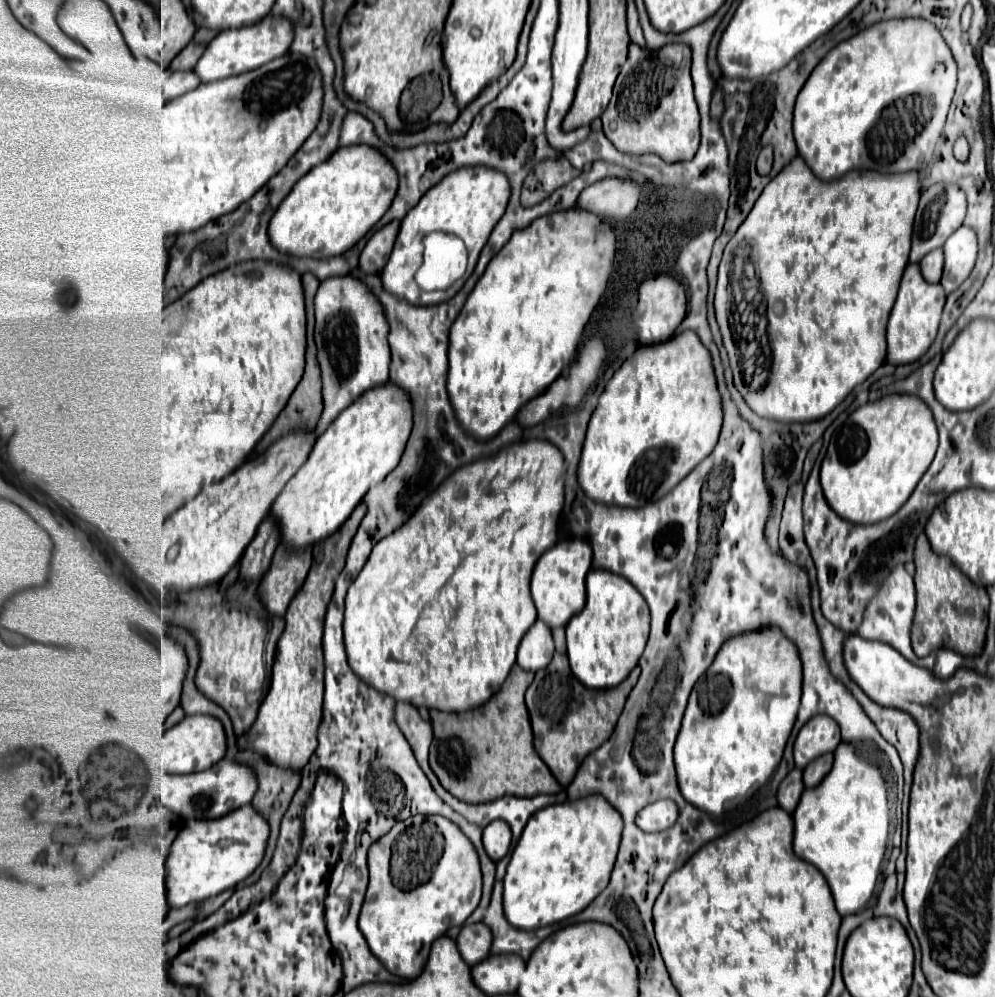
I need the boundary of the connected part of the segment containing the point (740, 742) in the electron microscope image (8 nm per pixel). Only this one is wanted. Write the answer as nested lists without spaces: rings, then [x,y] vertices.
[[[778,628],[726,640],[712,666],[696,682],[676,738],[674,762],[682,796],[698,810],[718,816],[724,802],[744,796],[756,782],[764,784],[778,768],[796,722],[800,688],[798,650]]]

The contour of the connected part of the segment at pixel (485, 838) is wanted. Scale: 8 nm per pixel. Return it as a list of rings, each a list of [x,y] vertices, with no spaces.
[[[494,820],[490,822],[484,832],[482,832],[482,844],[484,844],[484,850],[486,854],[498,862],[500,858],[506,856],[508,848],[510,848],[510,840],[512,840],[512,834],[510,834],[510,828],[506,826],[506,822],[502,820]]]

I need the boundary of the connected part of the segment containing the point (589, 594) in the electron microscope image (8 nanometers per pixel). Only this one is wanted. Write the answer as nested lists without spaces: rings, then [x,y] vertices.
[[[590,570],[586,576],[586,606],[566,626],[568,660],[574,676],[588,688],[618,686],[638,664],[650,632],[646,600],[626,578],[608,570]]]

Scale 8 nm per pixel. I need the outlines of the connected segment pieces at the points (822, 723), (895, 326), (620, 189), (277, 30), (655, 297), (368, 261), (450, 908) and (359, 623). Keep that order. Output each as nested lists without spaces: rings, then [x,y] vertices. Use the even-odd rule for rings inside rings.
[[[814,716],[802,730],[794,742],[794,762],[796,768],[806,768],[814,758],[834,752],[840,744],[838,724],[830,716]]]
[[[918,264],[906,266],[902,282],[900,282],[900,292],[898,292],[896,304],[890,312],[888,330],[886,330],[886,340],[888,340],[886,362],[888,364],[892,364],[892,366],[910,364],[910,362],[918,360],[930,348],[930,344],[934,342],[936,332],[938,332],[944,300],[946,300],[946,294],[942,290],[942,286],[924,282]]]
[[[604,178],[588,188],[576,200],[574,208],[592,212],[600,218],[626,220],[640,200],[640,188],[632,180]]]
[[[270,18],[270,20],[262,20],[258,24],[252,26],[244,26],[244,28],[234,28],[234,30],[222,30],[204,50],[204,54],[200,56],[198,64],[194,66],[196,76],[202,82],[214,82],[214,80],[222,80],[226,76],[234,76],[234,74],[242,74],[242,72],[250,72],[278,56],[282,56],[288,48],[290,48],[290,22],[286,22],[286,18]]]
[[[656,276],[656,278],[648,278],[640,284],[638,288],[638,306],[632,312],[632,324],[638,328],[638,342],[640,344],[658,344],[658,342],[666,342],[678,322],[682,322],[682,318],[686,316],[686,292],[682,288],[682,284],[672,278],[672,276]]]
[[[394,220],[394,222],[386,224],[384,228],[380,228],[378,232],[372,234],[372,238],[366,242],[366,246],[364,246],[362,254],[360,254],[358,268],[362,272],[380,274],[380,270],[384,268],[384,264],[386,264],[390,252],[392,252],[398,230],[400,230],[400,222]]]
[[[432,816],[432,822],[438,826],[446,840],[444,854],[438,860],[432,878],[410,892],[396,888],[390,878],[390,848],[394,842],[392,830],[370,846],[370,884],[358,920],[360,932],[364,934],[372,954],[388,968],[388,972],[410,980],[420,976],[432,942],[440,938],[448,928],[462,926],[466,918],[476,910],[482,894],[480,862],[472,842],[460,832],[456,824],[446,818]]]
[[[528,440],[528,442],[510,444],[502,448],[496,456],[470,462],[458,468],[454,474],[450,474],[450,478],[446,478],[446,482],[434,494],[430,494],[426,502],[422,502],[422,506],[414,512],[414,516],[404,526],[400,526],[394,534],[382,538],[374,546],[362,572],[348,588],[346,612],[344,612],[344,646],[348,654],[348,666],[354,670],[354,674],[360,676],[368,686],[376,688],[378,692],[388,694],[394,700],[410,702],[416,708],[426,706],[426,708],[438,708],[442,712],[466,712],[488,702],[506,680],[510,668],[516,662],[516,648],[524,632],[536,620],[536,608],[530,593],[532,568],[540,558],[540,554],[544,554],[548,548],[556,544],[556,522],[564,504],[562,484],[564,484],[564,458],[560,450],[546,440]],[[454,508],[460,508],[458,512],[464,512],[464,516],[460,520],[452,520],[450,526],[448,512],[452,512]]]

